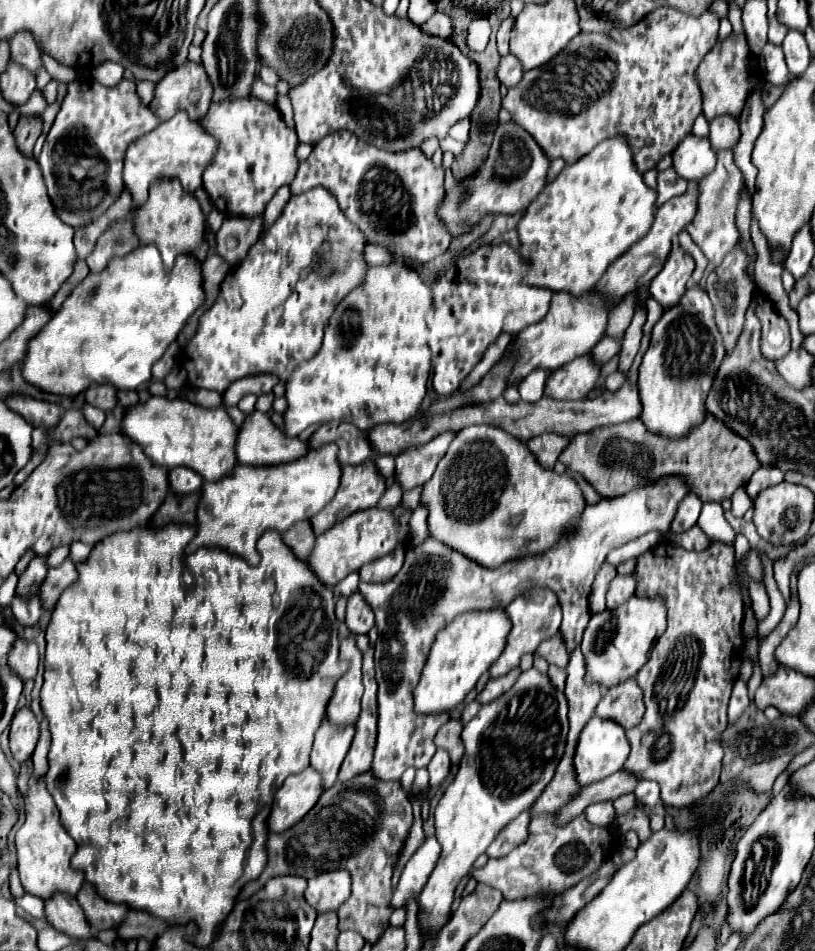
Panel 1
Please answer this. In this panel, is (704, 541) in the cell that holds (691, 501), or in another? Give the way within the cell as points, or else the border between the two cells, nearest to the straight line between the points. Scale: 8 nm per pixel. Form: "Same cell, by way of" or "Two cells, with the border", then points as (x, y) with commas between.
Two cells, with the border (669, 532), (673, 532), (674, 534), (680, 535), (681, 533), (687, 532), (688, 530), (690, 530), (690, 528), (693, 528), (695, 525), (697, 525)

